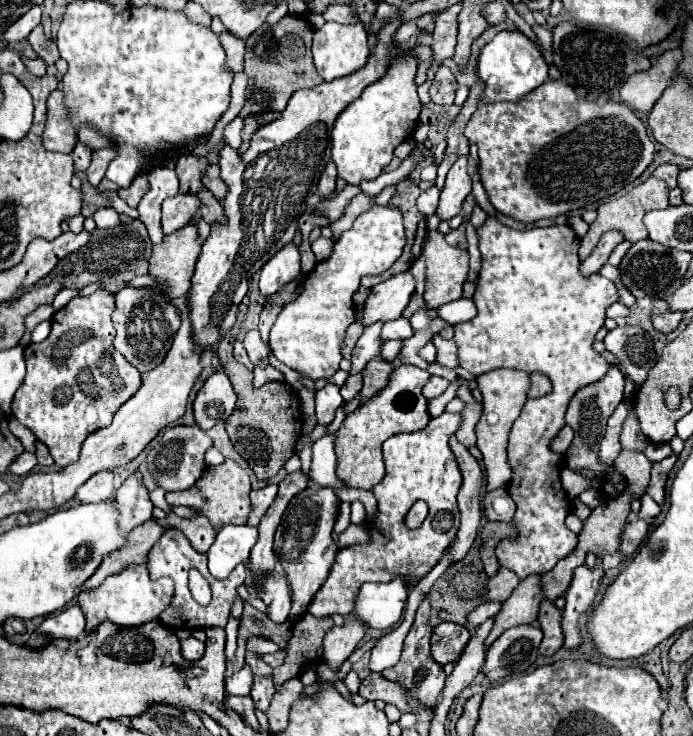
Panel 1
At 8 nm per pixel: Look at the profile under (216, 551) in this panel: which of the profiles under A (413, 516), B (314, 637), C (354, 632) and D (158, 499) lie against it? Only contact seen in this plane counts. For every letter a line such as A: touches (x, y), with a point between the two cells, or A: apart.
A: apart
B: apart
C: apart
D: apart

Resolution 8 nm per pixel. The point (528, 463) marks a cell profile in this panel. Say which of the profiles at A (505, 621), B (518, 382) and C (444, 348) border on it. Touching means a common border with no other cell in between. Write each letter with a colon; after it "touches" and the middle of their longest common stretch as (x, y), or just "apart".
A: touches (531, 574)
B: touches (507, 444)
C: touches (456, 349)

